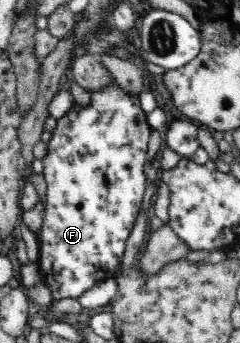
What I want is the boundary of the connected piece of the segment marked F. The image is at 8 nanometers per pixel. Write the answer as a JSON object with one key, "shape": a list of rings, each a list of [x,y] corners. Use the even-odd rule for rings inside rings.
{"shape":[[[113,80],[110,84],[106,84],[104,88],[98,90],[88,90],[90,95],[90,104],[78,104],[73,102],[72,106],[66,111],[64,116],[58,118],[56,127],[52,130],[50,140],[46,142],[46,154],[42,157],[44,181],[46,181],[46,200],[43,222],[38,231],[36,231],[36,240],[40,246],[40,256],[37,266],[43,283],[50,289],[50,305],[46,306],[48,311],[53,308],[54,303],[64,298],[78,299],[84,292],[90,290],[94,286],[103,281],[116,278],[116,272],[120,267],[126,240],[134,228],[138,210],[140,210],[140,202],[144,196],[147,178],[144,176],[144,162],[146,162],[148,152],[148,137],[150,136],[151,126],[147,122],[147,113],[140,106],[139,95],[131,94],[127,89],[122,88]]]}

